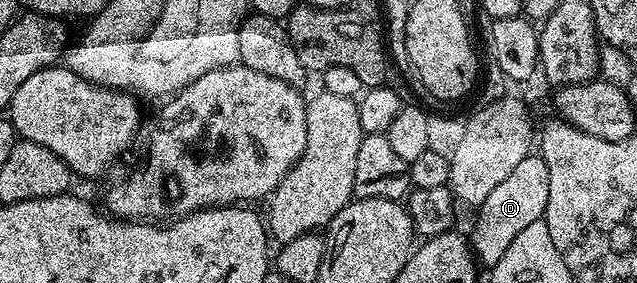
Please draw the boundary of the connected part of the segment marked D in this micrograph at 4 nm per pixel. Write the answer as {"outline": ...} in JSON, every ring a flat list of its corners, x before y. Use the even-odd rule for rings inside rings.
{"outline":[[530,154,523,158,522,163,518,163,506,180,495,186,494,191,476,209,477,216,473,230,469,232,470,246,480,265,493,267,520,232,523,232,529,224,538,222,544,217,549,183,546,162,539,154]]}

